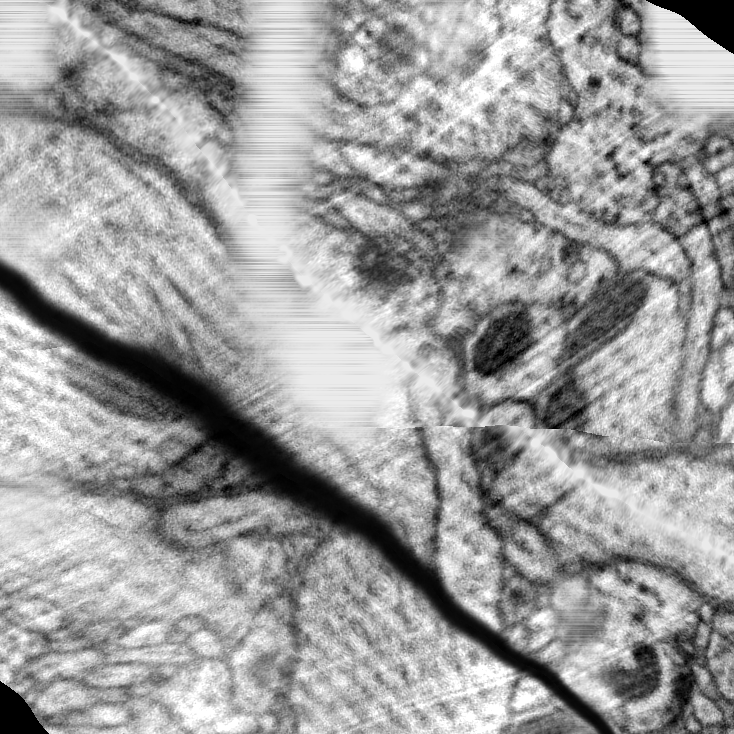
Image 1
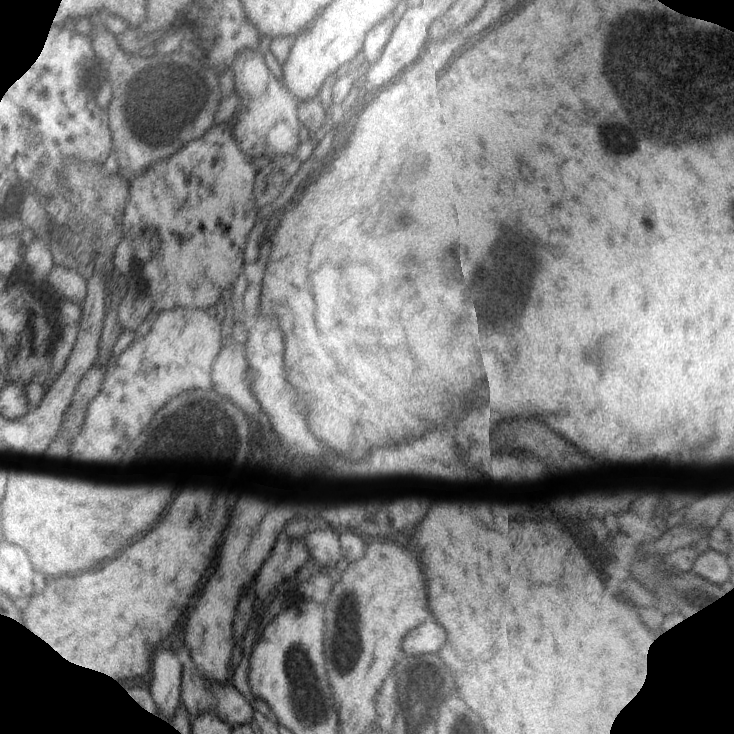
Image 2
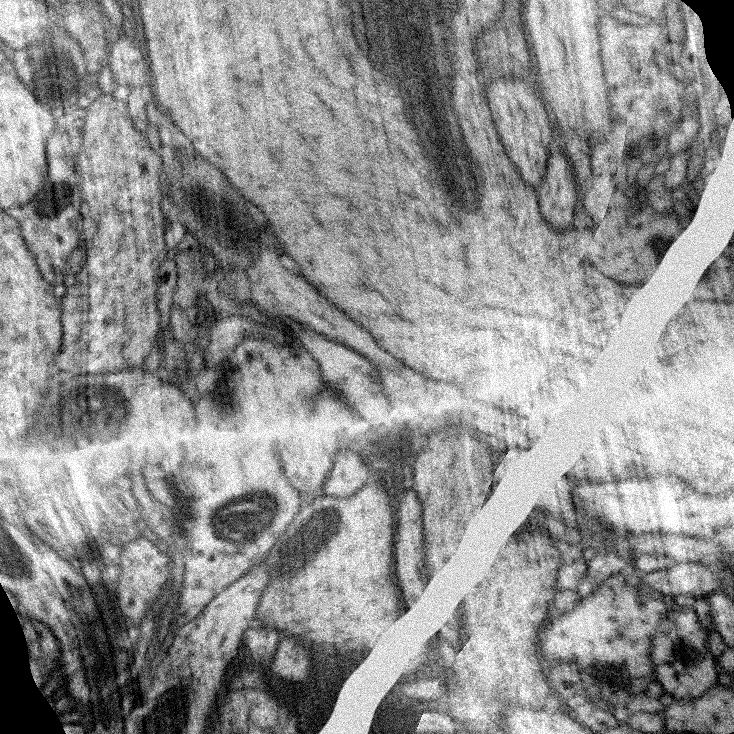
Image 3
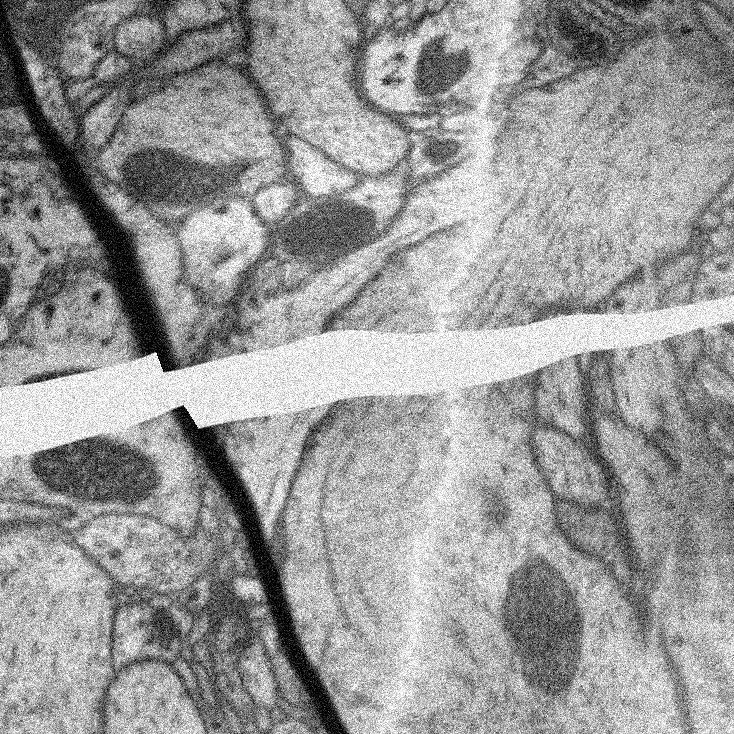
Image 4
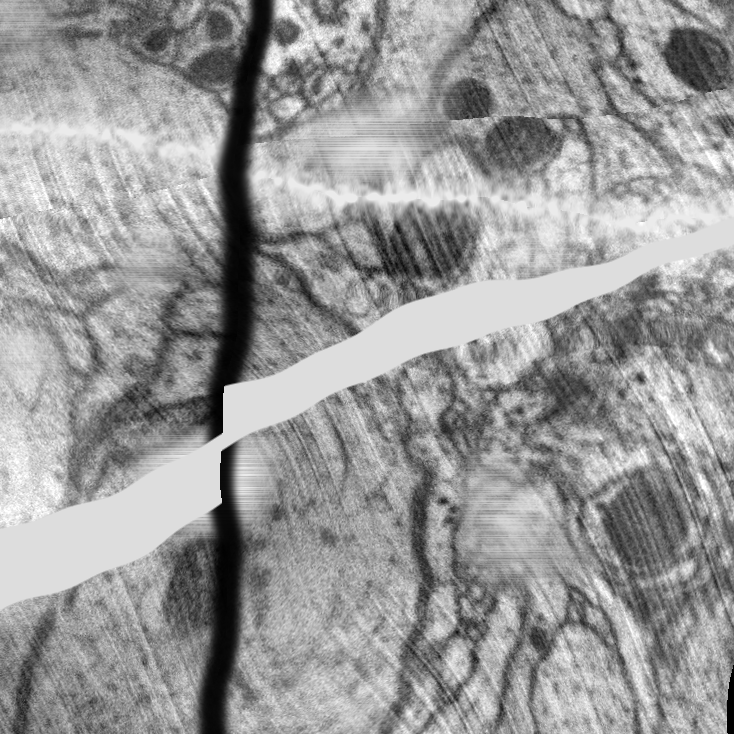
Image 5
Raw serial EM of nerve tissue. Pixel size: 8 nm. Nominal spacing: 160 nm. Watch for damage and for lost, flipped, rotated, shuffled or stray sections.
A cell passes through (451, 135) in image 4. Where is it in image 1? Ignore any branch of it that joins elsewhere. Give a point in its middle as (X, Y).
(518, 594)

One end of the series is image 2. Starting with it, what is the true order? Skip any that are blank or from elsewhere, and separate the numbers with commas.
2, 5, 1, 4, 3

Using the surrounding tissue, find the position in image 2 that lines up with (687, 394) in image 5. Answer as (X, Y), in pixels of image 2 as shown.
(78, 187)

